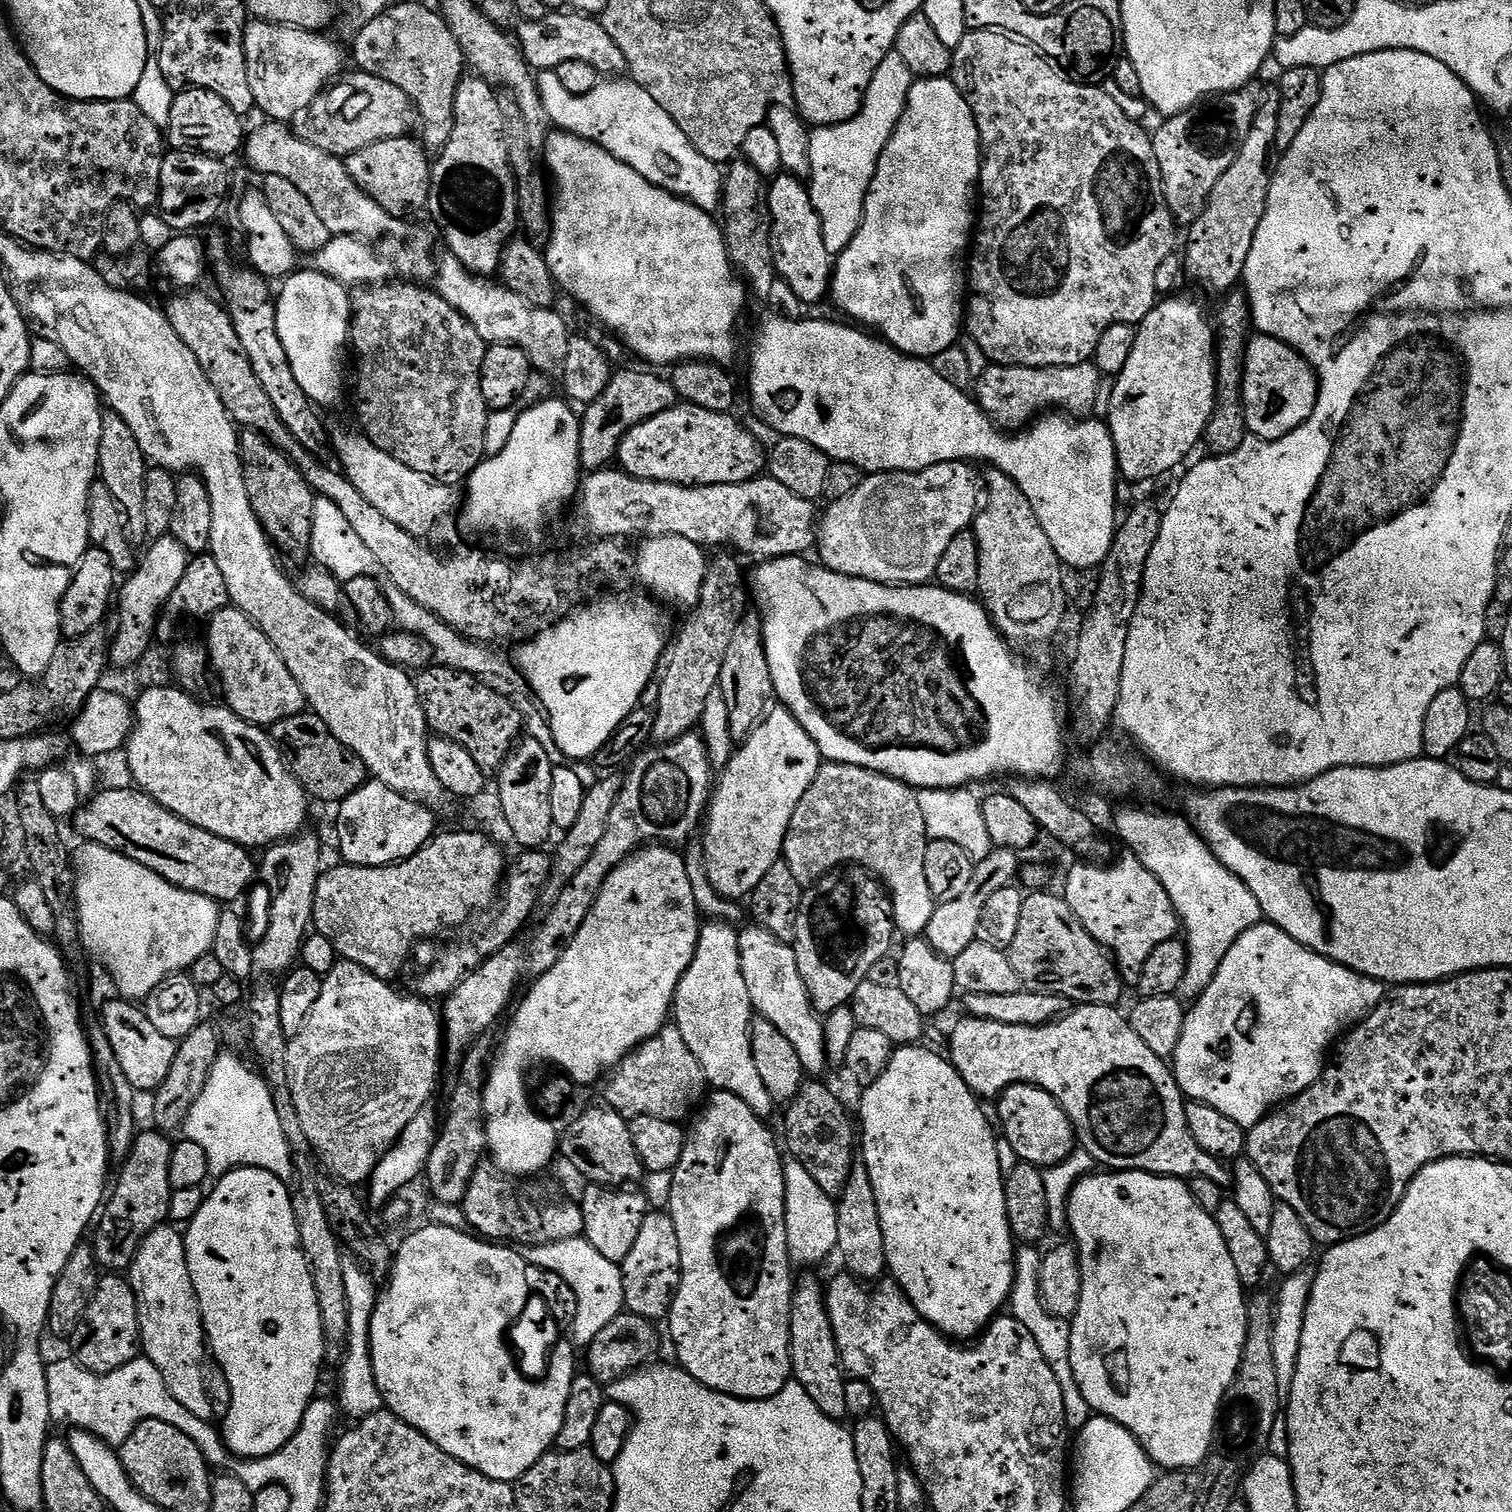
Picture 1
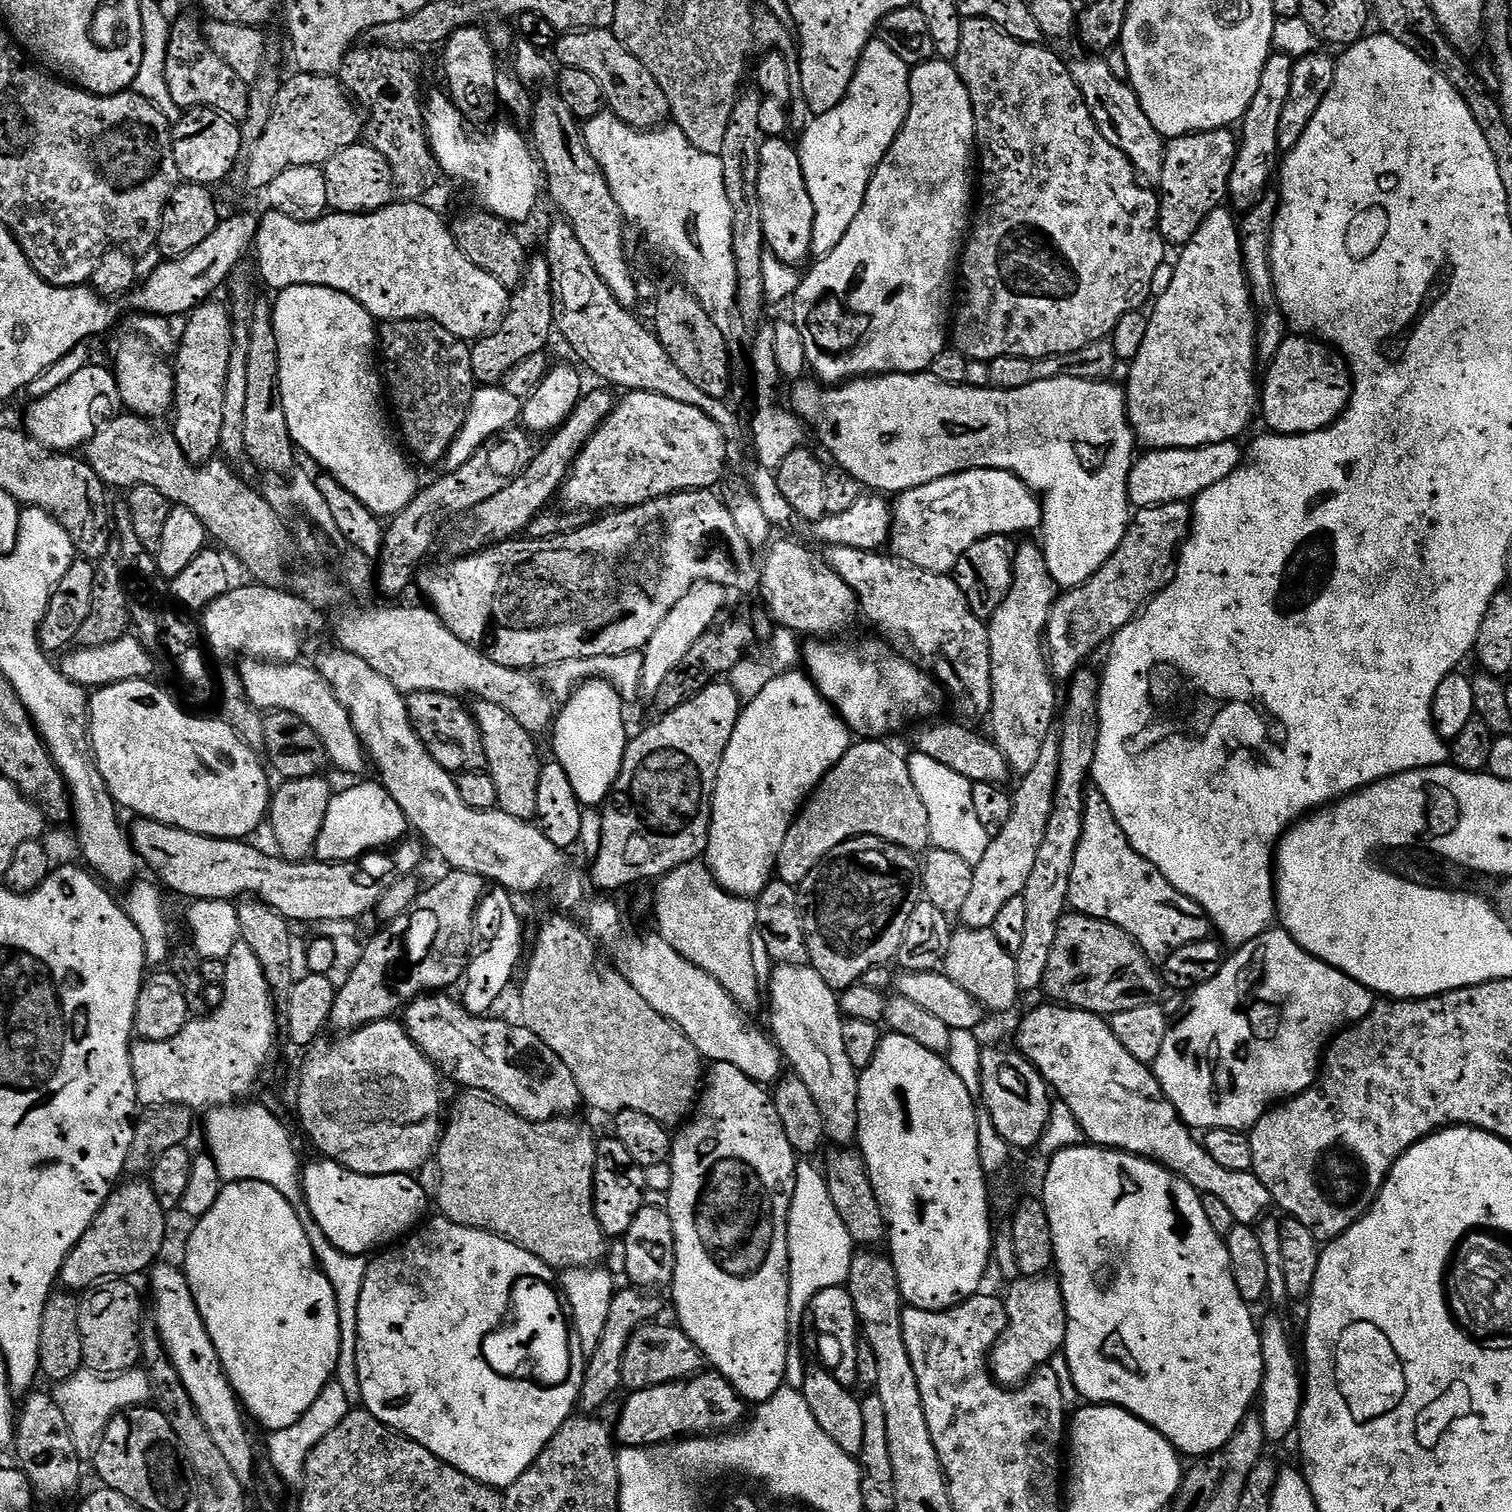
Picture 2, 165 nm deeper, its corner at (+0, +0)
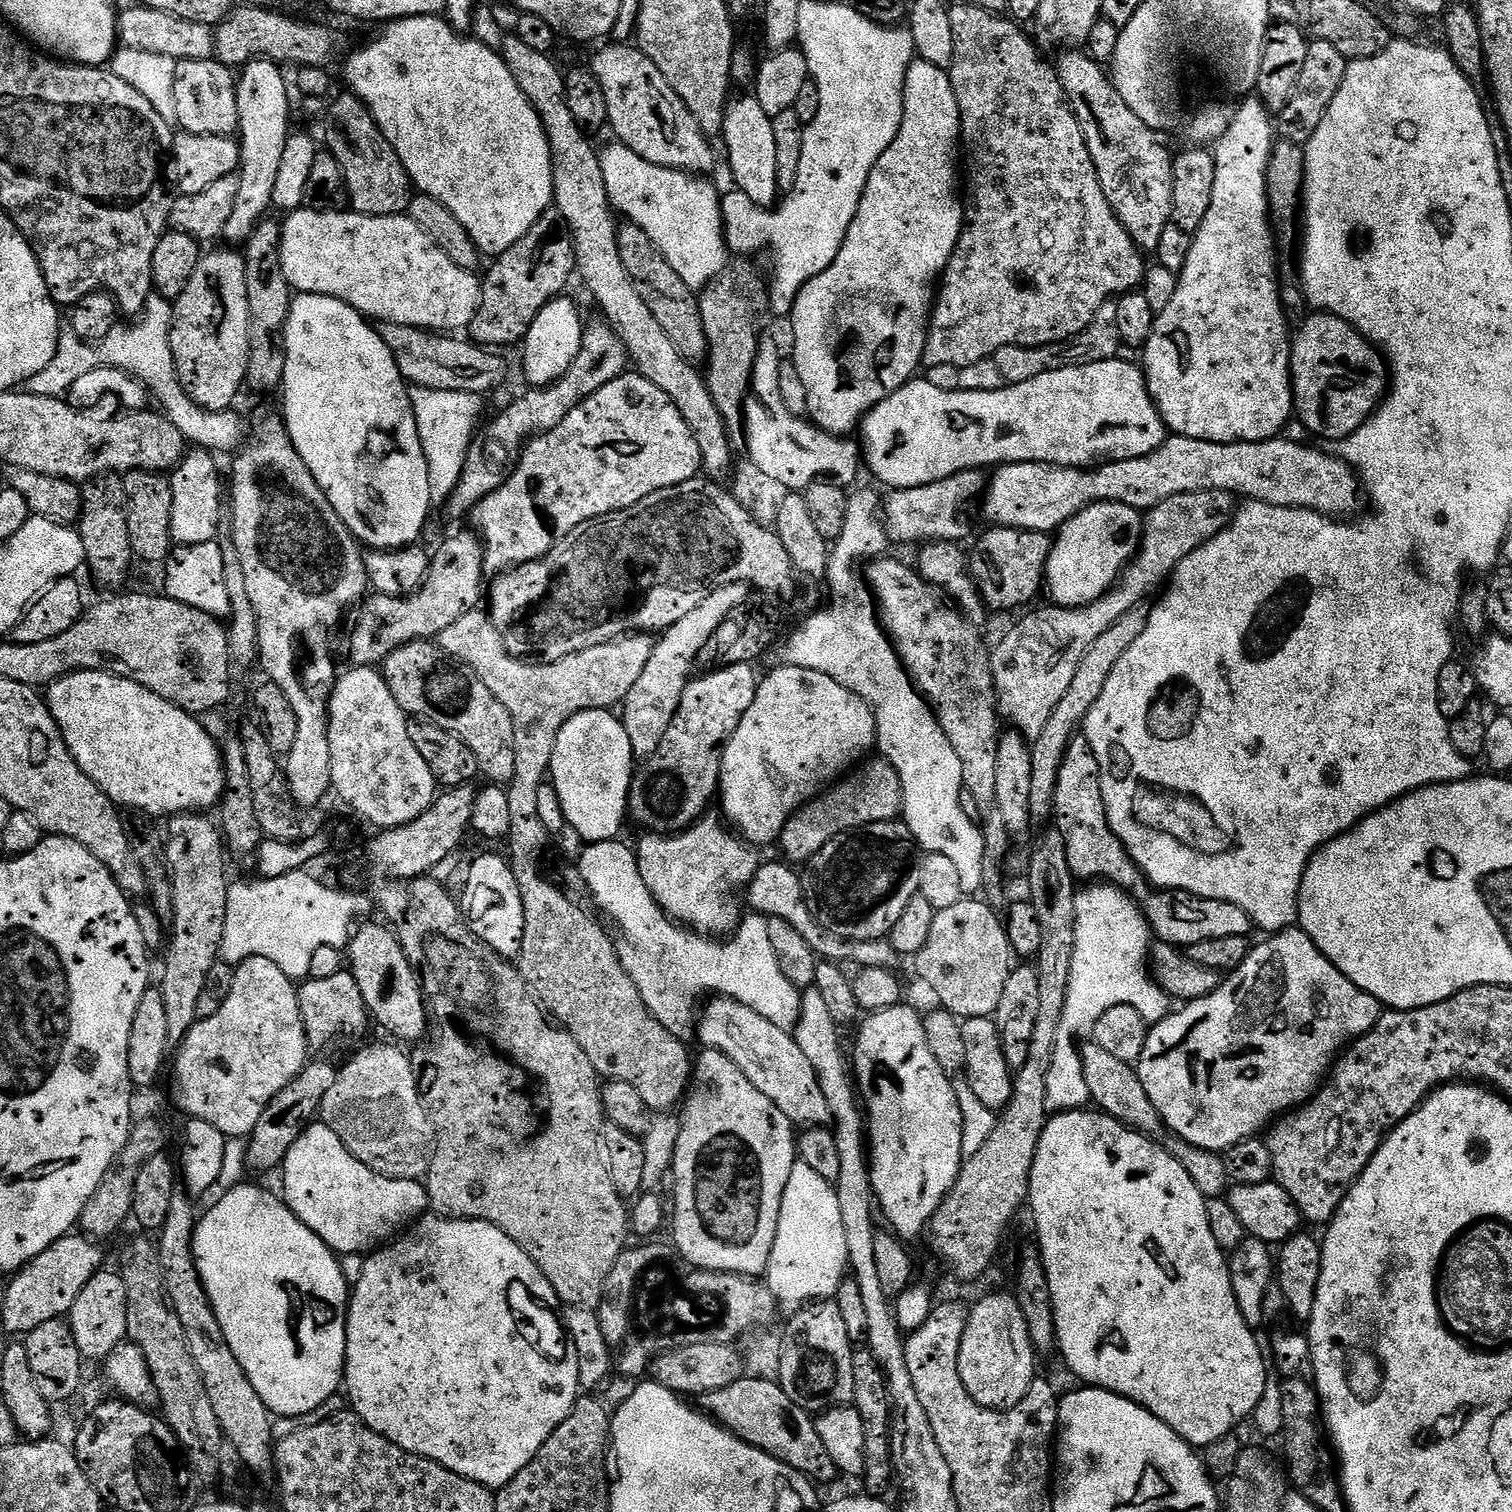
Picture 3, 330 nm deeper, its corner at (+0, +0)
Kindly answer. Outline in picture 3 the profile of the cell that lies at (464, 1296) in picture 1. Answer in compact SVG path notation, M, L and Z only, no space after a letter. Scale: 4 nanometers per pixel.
M439 1214L425 1215L399 1238L373 1251L365 1259L362 1274L350 1292L342 1388L351 1411L363 1424L370 1426L370 1430L382 1434L382 1438L394 1442L410 1454L438 1462L446 1466L446 1470L478 1482L483 1488L499 1490L532 1461L538 1450L542 1450L546 1438L550 1438L550 1434L554 1434L554 1430L558 1430L560 1423L570 1414L582 1389L578 1378L578 1350L574 1350L572 1340L565 1339L564 1322L557 1315L561 1307L558 1294L528 1296L528 1292L522 1288L510 1290L506 1270L496 1266L494 1260L506 1260L504 1264L528 1264L532 1261L530 1254L526 1254L526 1250L522 1250L522 1246L518 1246L518 1242L511 1240L505 1232L498 1230L498 1226L481 1220L449 1220L447 1216Z

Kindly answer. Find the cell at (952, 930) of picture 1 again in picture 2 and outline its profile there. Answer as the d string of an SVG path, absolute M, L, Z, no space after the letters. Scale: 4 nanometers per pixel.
M1053 734L1042 742L1042 755L1036 765L1030 769L1030 774L1019 777L1016 792L1011 793L1012 809L1010 818L1006 819L1001 832L991 837L986 846L986 854L982 854L982 862L974 866L974 882L970 885L970 894L962 910L958 913L959 923L966 928L991 928L994 918L998 918L1002 906L1010 902L1010 898L1024 895L1026 882L1030 882L1030 874L1034 871L1034 862L1038 859L1038 849L1042 847L1042 838L1046 838L1046 822L1050 822L1050 810L1054 810L1054 790L1060 773L1060 738Z

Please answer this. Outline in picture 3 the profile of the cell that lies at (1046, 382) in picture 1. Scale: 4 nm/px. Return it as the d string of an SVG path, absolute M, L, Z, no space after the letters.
M1115 302L1103 304L1094 314L1090 326L1074 338L1064 340L1060 344L1047 344L1041 348L1023 348L1017 344L1002 346L995 354L995 362L1002 373L1005 385L1030 382L1030 378L1038 378L1038 374L1046 374L1050 370L1062 370L1079 364L1093 364L1115 360L1121 355L1122 345L1118 334L1118 306Z

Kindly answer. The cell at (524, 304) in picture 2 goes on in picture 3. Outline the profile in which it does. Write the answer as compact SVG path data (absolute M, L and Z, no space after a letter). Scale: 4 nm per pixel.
M555 210L545 212L517 244L510 246L510 250L506 250L501 256L495 257L491 264L488 277L485 275L480 285L480 305L476 316L466 332L474 344L493 350L504 350L507 344L519 345L523 341L530 326L534 326L534 318L538 318L540 311L551 300L557 299L563 293L560 291L571 282L572 276L574 280L577 275L576 251L572 245L572 232L568 223Z

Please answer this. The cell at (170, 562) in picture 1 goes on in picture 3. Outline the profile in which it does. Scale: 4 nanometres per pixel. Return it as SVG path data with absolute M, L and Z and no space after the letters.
M192 450L176 465L170 479L174 490L174 510L170 526L173 545L201 544L216 540L221 535L220 499L225 499L226 488L220 485L217 457L207 450Z

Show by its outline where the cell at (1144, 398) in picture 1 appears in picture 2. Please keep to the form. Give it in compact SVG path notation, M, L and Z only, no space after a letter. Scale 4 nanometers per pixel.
M1227 207L1215 208L1198 226L1198 234L1190 238L1188 244L1179 249L1180 257L1174 260L1174 278L1167 288L1166 294L1155 297L1151 305L1152 312L1148 316L1146 326L1146 338L1142 342L1142 350L1130 361L1132 368L1128 372L1128 384L1126 383L1126 395L1128 398L1128 420L1132 423L1132 432L1137 441L1145 449L1153 448L1200 448L1203 444L1223 444L1226 440L1236 440L1248 428L1252 415L1258 412L1258 368L1256 358L1256 318L1257 314L1252 309L1252 299L1248 289L1248 279L1242 266L1242 246L1240 245L1240 226L1237 217Z

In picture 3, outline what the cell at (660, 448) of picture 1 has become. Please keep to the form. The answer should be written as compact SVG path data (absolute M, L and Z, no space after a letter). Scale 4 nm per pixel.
M625 374L614 378L614 382L606 382L606 386L602 386L602 390L598 390L598 394L590 394L590 398L586 398L586 402L582 402L577 408L570 410L570 414L566 414L566 418L562 418L562 422L558 422L558 426L554 426L554 430L531 437L525 443L520 460L512 469L512 473L508 475L507 482L498 490L491 492L482 502L473 506L470 513L470 521L472 520L473 524L471 527L484 546L484 571L488 574L499 574L507 572L509 568L515 568L517 564L536 560L539 556L547 554L555 544L562 542L562 538L566 538L566 534L570 534L578 526L590 522L596 516L605 516L611 512L626 510L630 506L634 506L634 502L642 502L642 498L646 498L658 490L666 490L670 486L678 486L687 480L697 479L701 472L698 442L694 442L694 434L690 430L690 426L686 426L686 418L682 418L682 414L678 414L678 406L674 406L674 402L670 402L667 394L658 386L654 386L654 382L650 382L645 376L639 374Z

